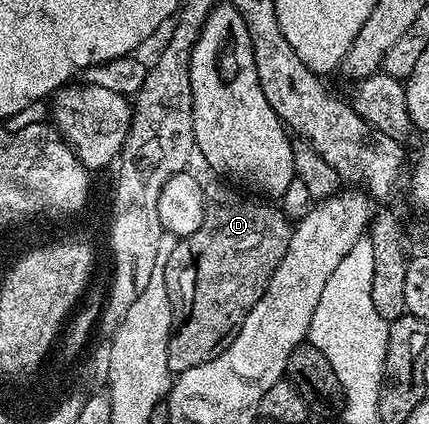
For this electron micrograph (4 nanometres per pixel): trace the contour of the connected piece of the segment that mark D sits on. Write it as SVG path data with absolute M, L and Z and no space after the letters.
M212 180L216 181L204 185L204 222L186 239L188 262L176 277L174 309L178 314L178 324L168 339L168 370L173 375L210 363L210 359L222 355L222 351L230 347L242 323L246 323L246 315L250 315L254 303L262 299L274 271L278 271L278 263L282 263L282 255L286 255L286 247L290 247L292 238L293 226L285 217L283 208L276 206L275 209L272 206L275 204L263 200L251 201L238 190L223 185L228 184L223 180Z

